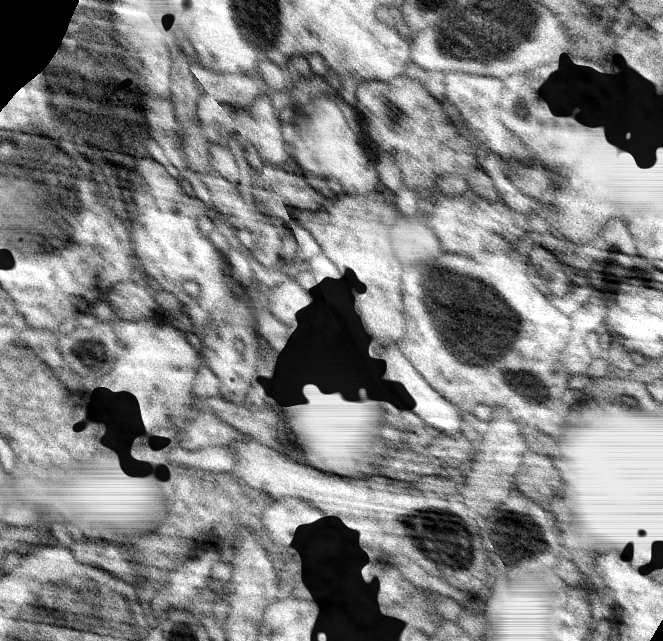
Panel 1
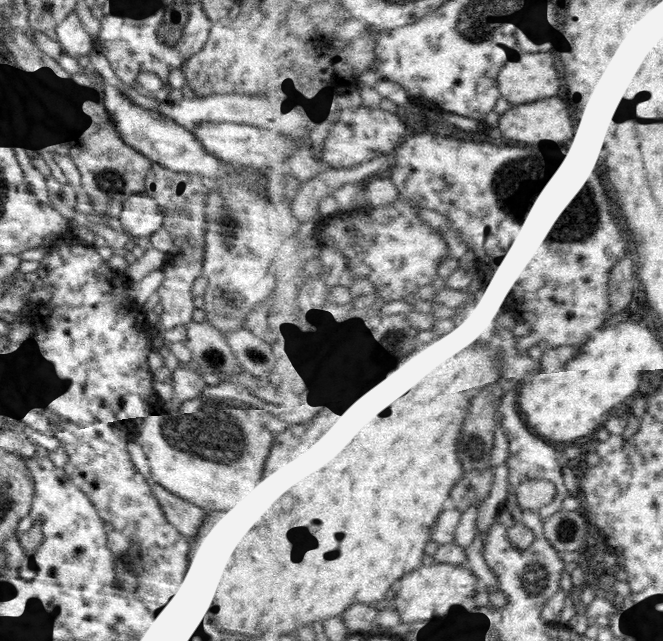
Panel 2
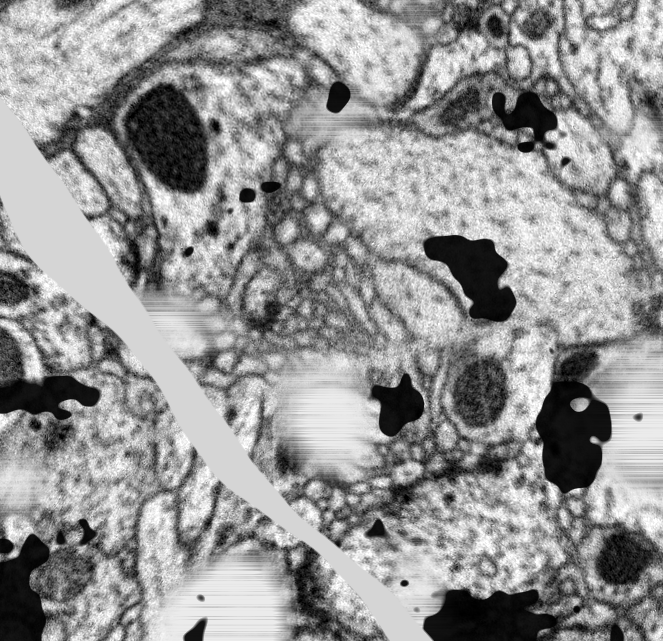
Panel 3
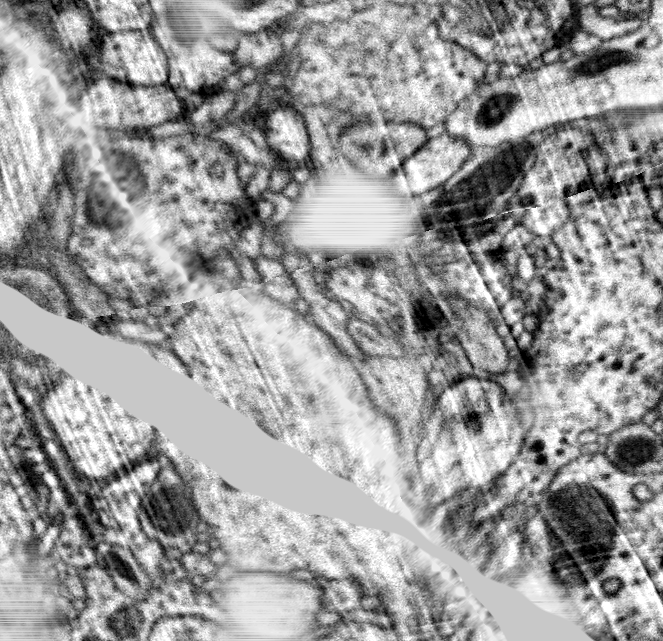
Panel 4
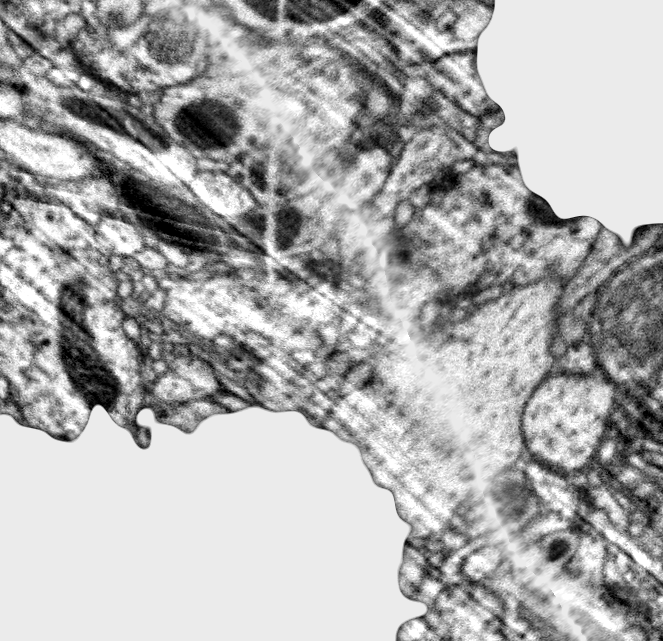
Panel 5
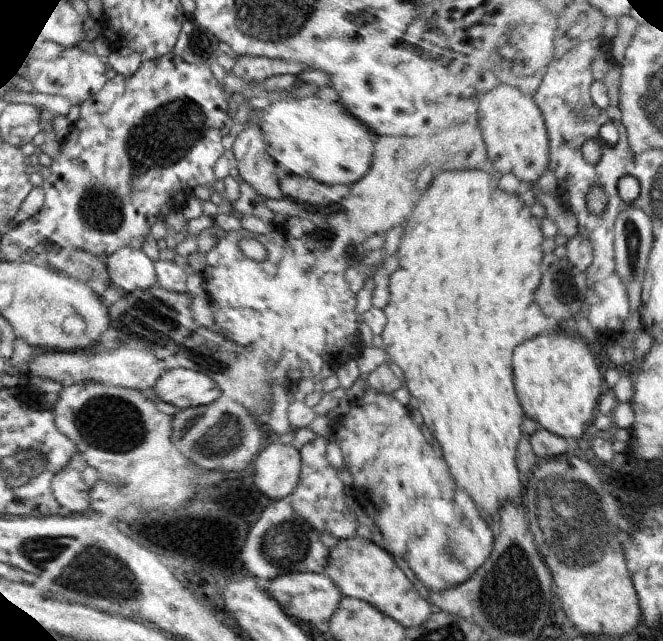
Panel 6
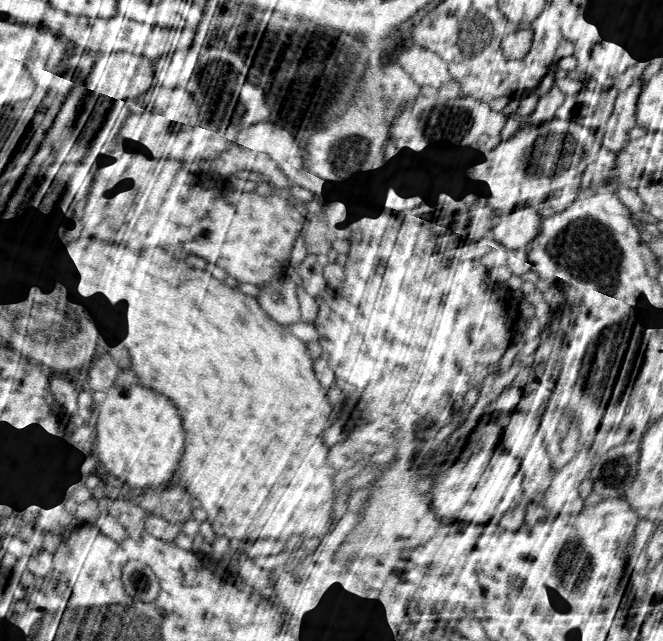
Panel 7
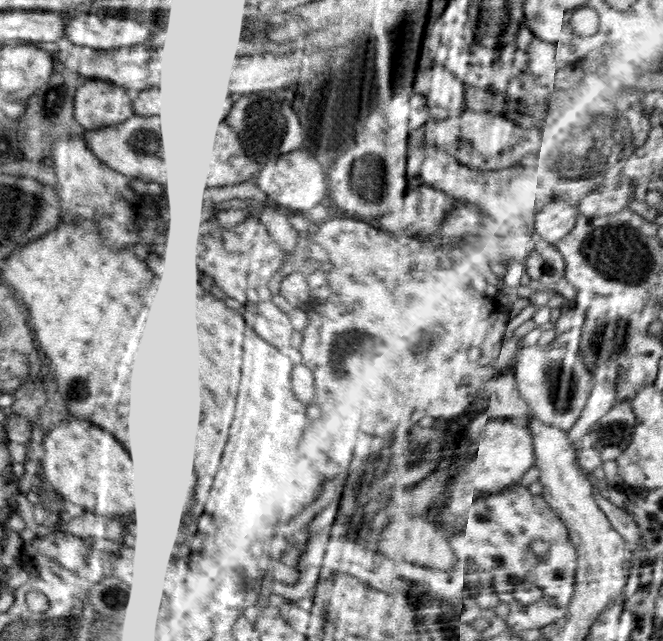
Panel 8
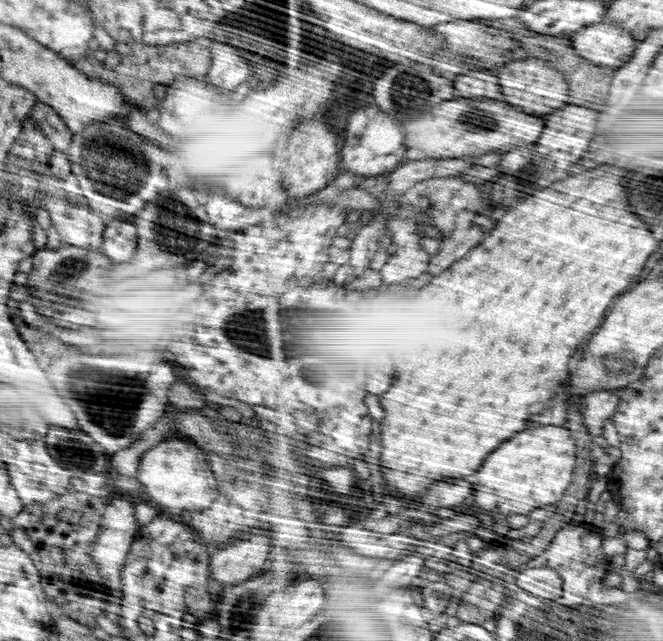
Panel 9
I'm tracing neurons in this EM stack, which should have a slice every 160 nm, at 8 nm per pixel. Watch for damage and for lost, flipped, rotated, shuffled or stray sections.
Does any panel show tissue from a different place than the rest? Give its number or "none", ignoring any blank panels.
1

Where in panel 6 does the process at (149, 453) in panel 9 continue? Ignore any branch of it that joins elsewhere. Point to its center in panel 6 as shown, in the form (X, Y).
(321, 138)

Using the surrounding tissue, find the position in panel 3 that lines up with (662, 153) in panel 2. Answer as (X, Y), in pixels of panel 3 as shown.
(63, 61)

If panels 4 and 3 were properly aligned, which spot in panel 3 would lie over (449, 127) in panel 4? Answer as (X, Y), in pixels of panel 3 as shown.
(173, 498)

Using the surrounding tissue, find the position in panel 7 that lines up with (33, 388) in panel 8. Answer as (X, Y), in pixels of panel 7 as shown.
(98, 367)

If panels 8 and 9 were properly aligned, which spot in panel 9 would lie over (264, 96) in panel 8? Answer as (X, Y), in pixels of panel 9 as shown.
(419, 65)

